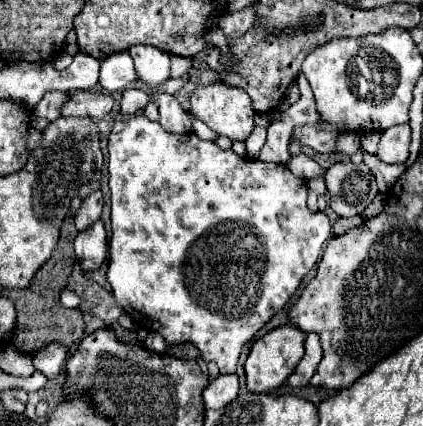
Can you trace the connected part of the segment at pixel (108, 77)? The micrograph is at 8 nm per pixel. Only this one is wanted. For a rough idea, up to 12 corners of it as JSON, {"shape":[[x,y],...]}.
{"shape":[[129,52],[101,62],[99,84],[109,90],[137,88]]}

